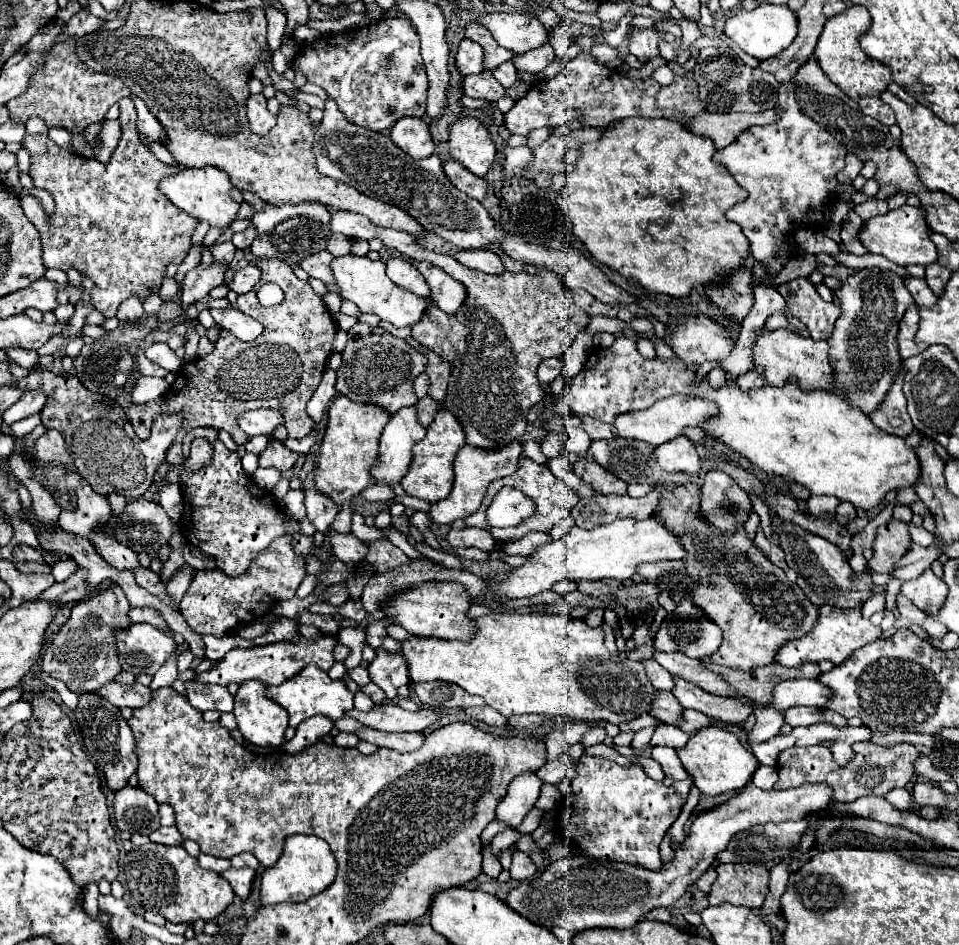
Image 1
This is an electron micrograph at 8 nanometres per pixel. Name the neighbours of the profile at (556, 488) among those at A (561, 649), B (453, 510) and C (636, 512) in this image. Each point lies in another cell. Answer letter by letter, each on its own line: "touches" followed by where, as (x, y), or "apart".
A: apart
B: touches (489, 485)
C: touches (573, 506)

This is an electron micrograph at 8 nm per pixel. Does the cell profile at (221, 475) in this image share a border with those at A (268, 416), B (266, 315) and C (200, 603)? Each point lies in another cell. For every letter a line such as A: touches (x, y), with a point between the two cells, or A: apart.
A: apart
B: touches (200, 426)
C: touches (263, 551)

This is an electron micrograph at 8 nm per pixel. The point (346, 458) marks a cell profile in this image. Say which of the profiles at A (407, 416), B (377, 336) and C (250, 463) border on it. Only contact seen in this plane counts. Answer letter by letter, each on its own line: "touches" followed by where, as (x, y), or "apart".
A: touches (378, 450)
B: touches (366, 402)
C: apart

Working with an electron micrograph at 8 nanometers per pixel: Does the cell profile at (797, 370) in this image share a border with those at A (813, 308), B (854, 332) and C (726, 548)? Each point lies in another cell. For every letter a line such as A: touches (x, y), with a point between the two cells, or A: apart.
A: touches (816, 339)
B: touches (830, 349)
C: apart

